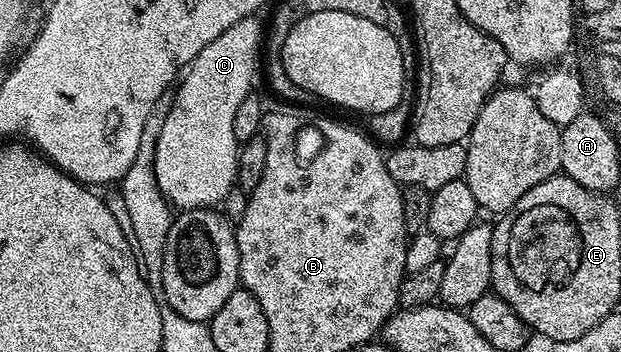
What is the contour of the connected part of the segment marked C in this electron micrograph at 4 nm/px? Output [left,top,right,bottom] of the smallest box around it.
[153,16,263,209]

